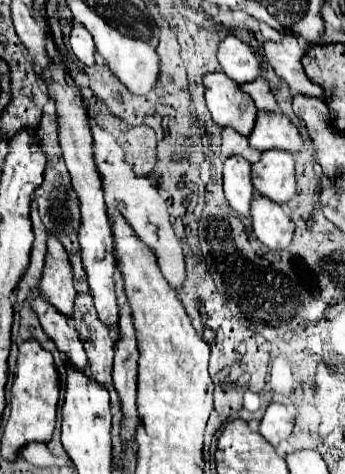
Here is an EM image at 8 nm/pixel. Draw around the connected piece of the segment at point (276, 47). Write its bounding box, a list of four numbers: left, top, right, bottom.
[264,36,324,98]

